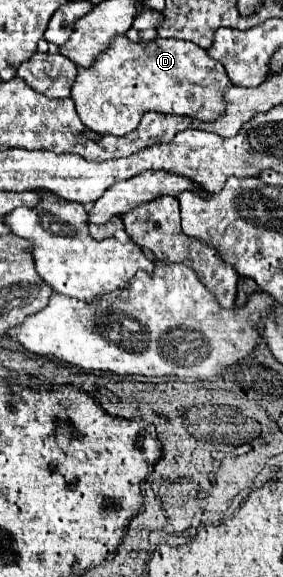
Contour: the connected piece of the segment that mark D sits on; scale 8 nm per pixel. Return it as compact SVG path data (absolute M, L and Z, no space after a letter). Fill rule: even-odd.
M125 35L115 37L111 47L97 57L93 67L81 69L77 73L77 79L71 89L71 97L77 105L77 113L83 121L83 125L91 131L103 133L103 135L115 135L123 137L131 133L143 113L157 111L157 113L171 113L171 115L189 115L199 121L215 121L223 115L223 93L233 83L229 81L223 65L211 57L207 57L207 51L191 41L179 41L179 39L155 39L149 43L131 43Z

